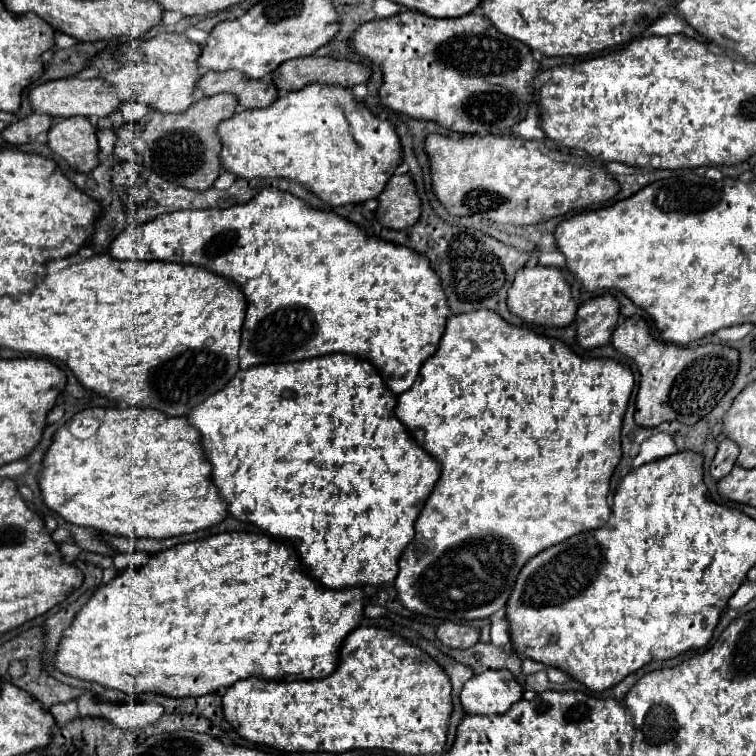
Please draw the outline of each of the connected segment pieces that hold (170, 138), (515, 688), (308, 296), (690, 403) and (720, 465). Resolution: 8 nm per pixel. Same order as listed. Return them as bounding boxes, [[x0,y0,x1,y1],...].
[[129,94,237,190],[459,670,523,714],[109,190,447,394],[611,316,739,428],[709,440,739,480]]

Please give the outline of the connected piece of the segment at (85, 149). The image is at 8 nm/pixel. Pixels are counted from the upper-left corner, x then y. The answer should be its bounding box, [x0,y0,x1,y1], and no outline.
[47,118,99,172]

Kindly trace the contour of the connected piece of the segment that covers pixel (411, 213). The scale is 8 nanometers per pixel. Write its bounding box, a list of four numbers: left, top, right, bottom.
[375,174,421,230]

